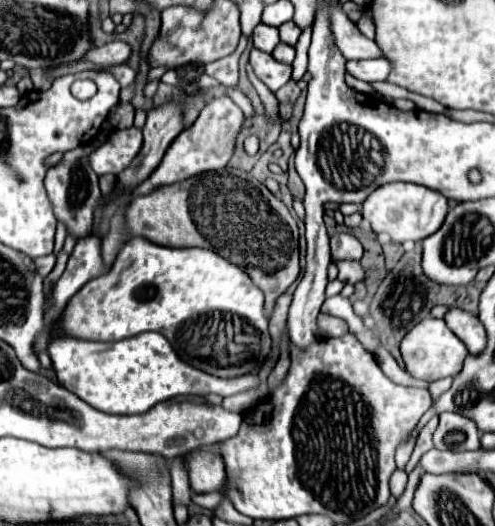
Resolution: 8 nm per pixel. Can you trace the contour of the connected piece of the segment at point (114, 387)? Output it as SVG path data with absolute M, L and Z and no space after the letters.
M51 332L49 356L61 386L77 394L93 408L107 414L143 414L157 402L173 396L233 396L237 392L253 390L259 386L257 374L245 374L239 378L223 380L201 372L185 364L171 348L167 338L159 332L143 332L133 338L125 338L113 344L89 342L71 338L63 332Z

